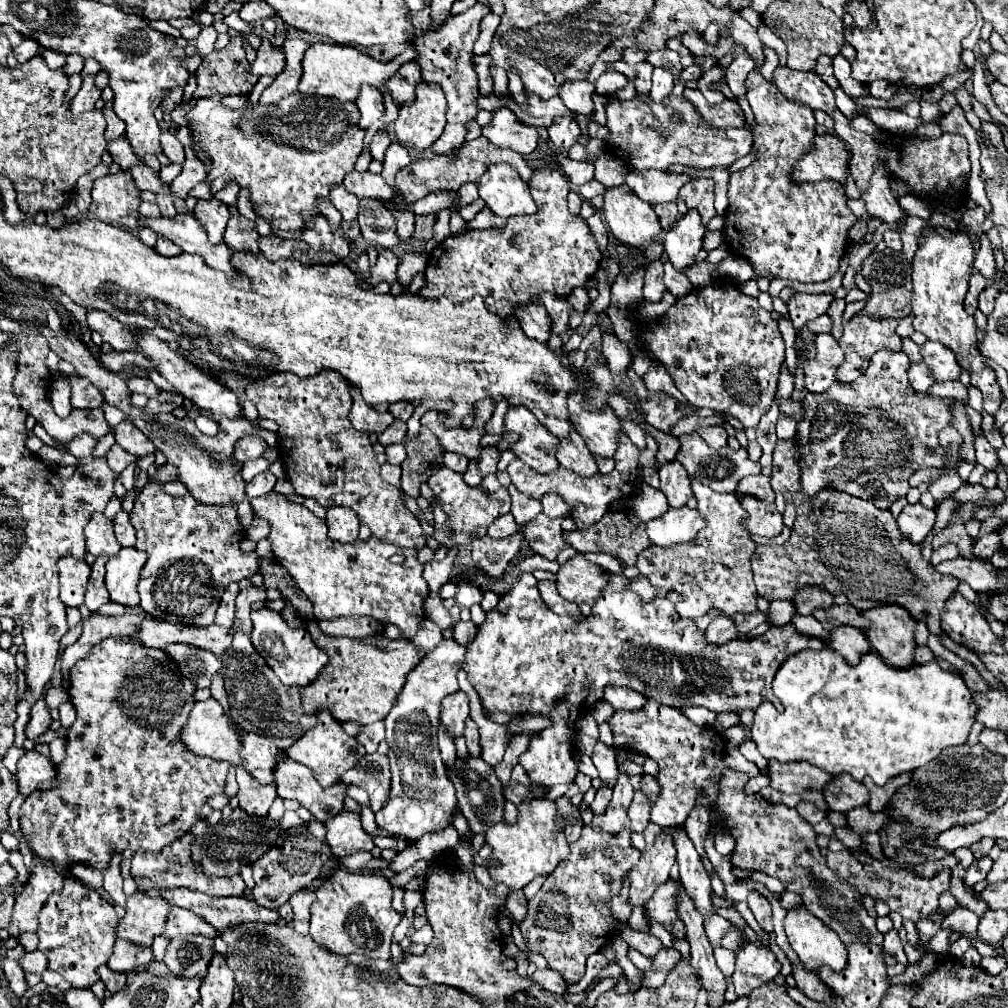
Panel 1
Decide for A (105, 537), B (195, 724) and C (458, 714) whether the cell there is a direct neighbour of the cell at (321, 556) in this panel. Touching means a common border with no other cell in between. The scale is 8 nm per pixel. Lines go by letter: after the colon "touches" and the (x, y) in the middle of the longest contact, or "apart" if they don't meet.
A: apart
B: apart
C: apart

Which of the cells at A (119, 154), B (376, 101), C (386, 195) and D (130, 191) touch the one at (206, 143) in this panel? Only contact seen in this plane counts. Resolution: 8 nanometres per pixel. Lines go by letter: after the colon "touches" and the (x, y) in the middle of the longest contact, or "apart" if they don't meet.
A: apart
B: touches (359, 118)
C: touches (345, 174)
D: apart

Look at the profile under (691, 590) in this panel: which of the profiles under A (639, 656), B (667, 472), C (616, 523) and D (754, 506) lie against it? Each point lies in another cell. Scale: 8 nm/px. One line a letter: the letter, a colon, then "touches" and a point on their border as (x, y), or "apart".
A: touches (675, 608)
B: touches (691, 487)
C: touches (640, 553)
D: touches (745, 518)

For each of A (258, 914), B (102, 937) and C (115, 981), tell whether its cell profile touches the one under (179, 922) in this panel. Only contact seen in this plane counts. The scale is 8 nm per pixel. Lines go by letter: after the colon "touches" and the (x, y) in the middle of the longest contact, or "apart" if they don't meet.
A: touches (200, 916)
B: apart
C: apart

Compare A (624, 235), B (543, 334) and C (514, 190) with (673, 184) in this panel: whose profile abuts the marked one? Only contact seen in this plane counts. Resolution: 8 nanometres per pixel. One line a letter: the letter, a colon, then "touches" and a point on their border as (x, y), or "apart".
A: touches (636, 194)
B: apart
C: apart

